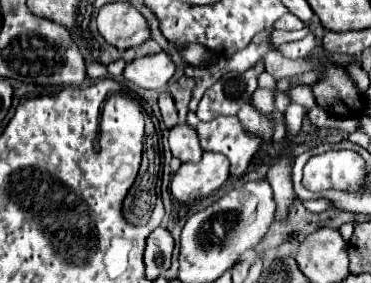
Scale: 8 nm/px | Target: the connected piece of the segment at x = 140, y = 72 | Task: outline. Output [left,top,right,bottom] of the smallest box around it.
[123,50,175,90]

